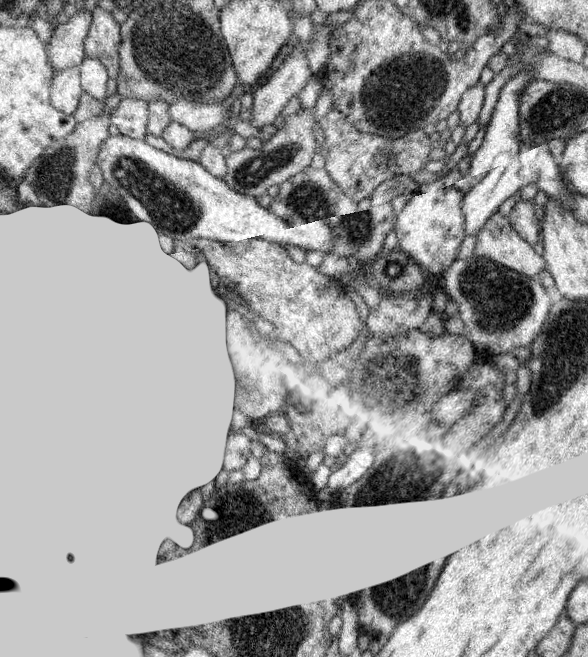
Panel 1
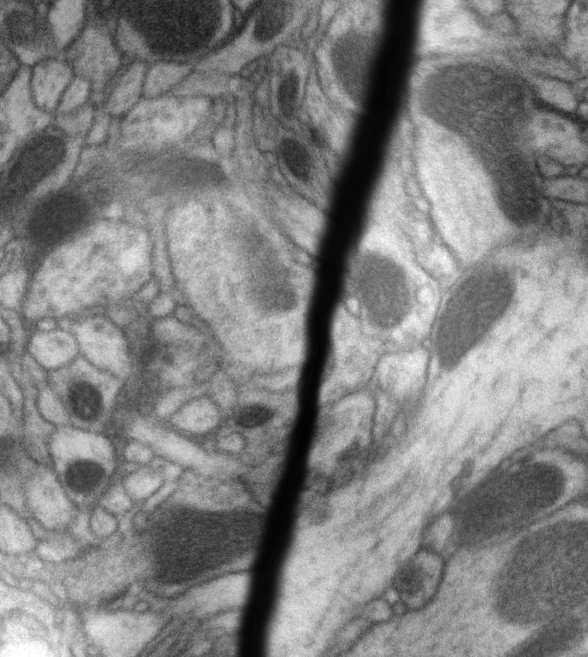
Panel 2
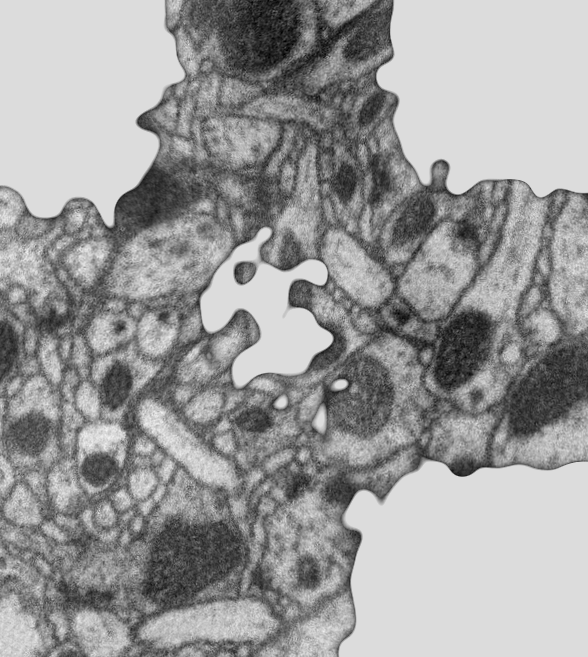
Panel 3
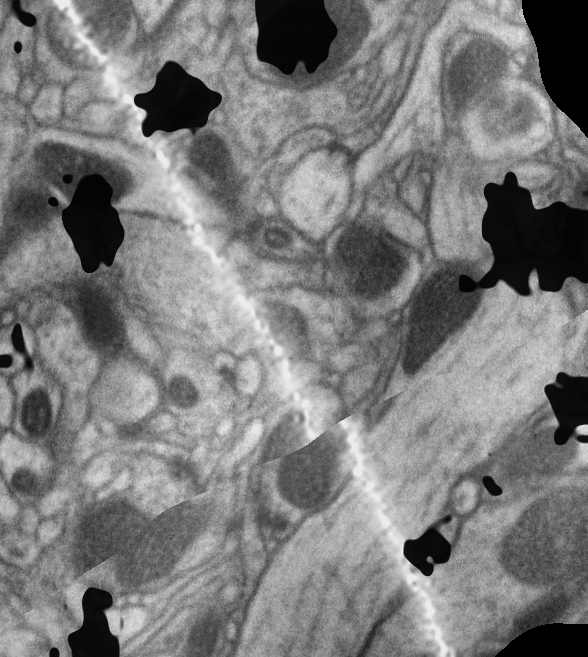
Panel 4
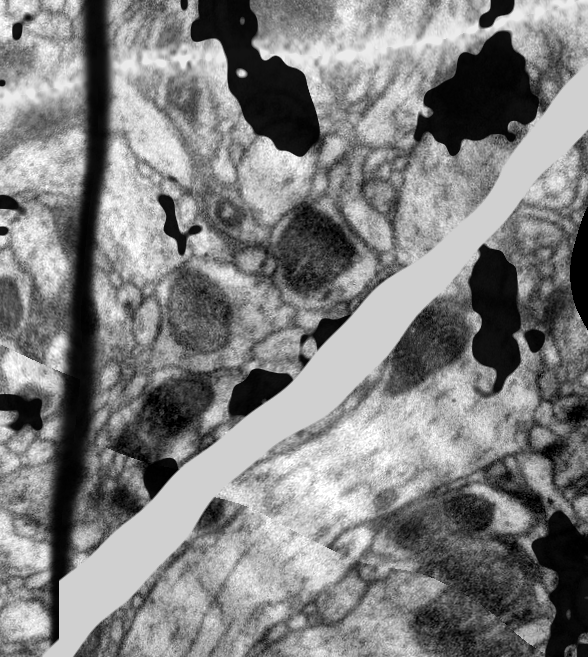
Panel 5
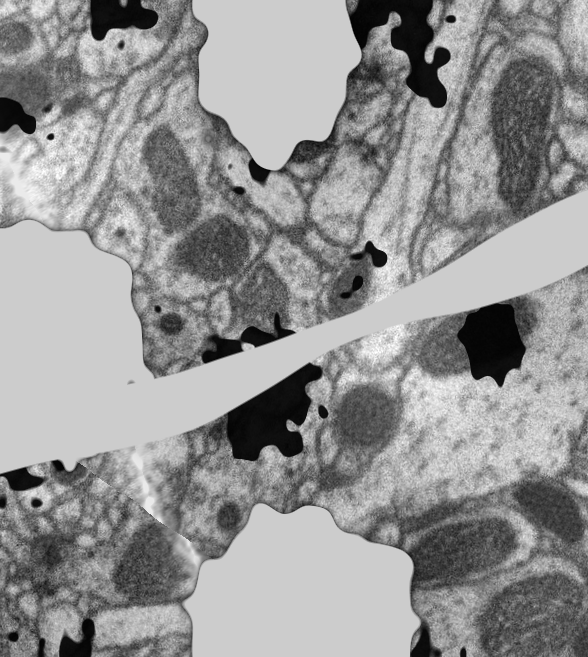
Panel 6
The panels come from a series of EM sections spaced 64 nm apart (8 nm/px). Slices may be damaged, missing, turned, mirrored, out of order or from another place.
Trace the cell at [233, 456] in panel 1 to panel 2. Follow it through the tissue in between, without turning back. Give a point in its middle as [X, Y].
[141, 485]

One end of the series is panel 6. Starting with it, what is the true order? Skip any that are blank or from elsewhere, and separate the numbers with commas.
6, 3, 2, 5, 4, 1

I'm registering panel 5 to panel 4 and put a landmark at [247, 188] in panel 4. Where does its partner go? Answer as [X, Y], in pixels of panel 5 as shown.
[211, 143]

